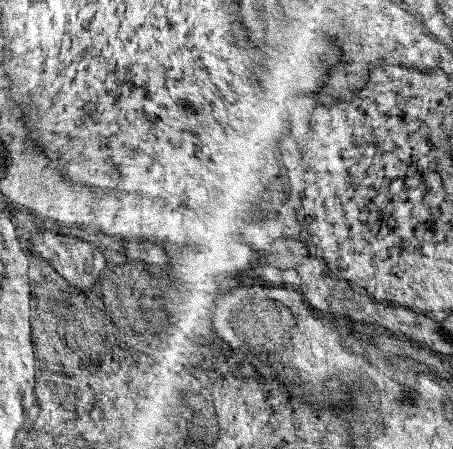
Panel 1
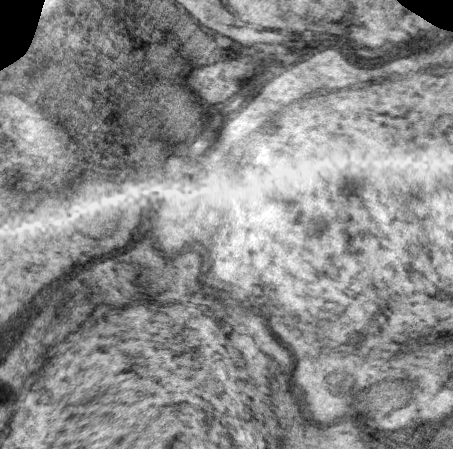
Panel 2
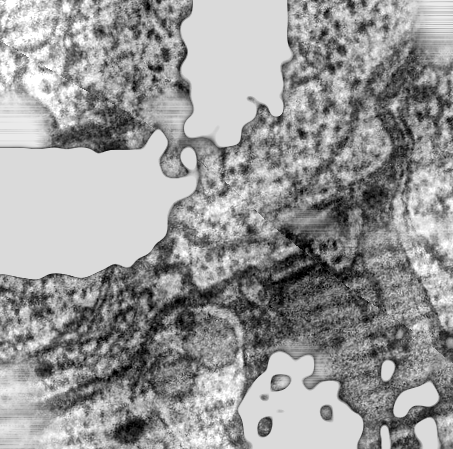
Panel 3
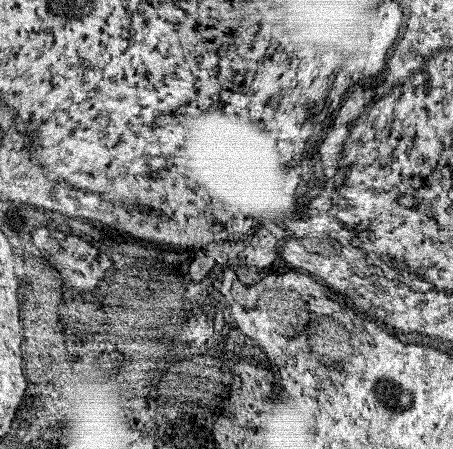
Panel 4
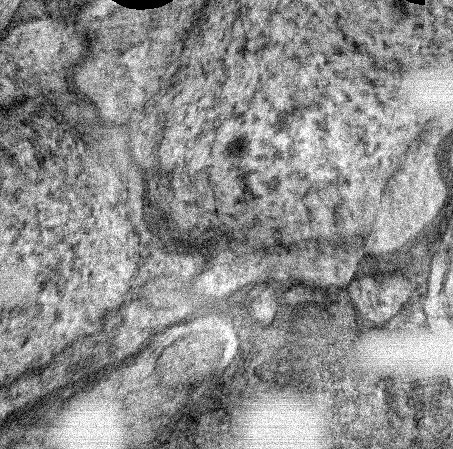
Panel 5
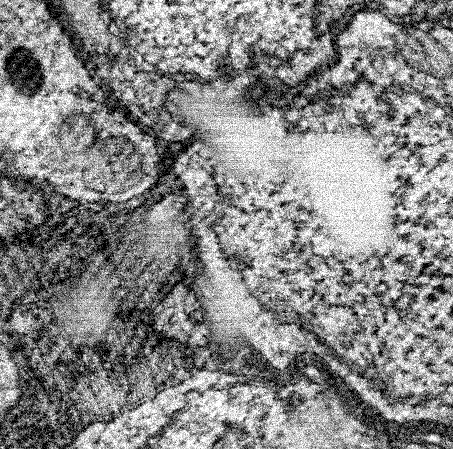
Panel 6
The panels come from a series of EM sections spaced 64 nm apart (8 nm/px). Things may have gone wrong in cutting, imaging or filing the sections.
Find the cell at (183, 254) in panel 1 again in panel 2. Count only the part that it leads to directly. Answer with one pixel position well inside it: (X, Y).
(185, 175)

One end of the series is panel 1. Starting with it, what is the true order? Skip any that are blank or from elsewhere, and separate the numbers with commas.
1, 5, 2, 6, 4, 3

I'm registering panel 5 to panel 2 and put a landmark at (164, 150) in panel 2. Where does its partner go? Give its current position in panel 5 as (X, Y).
(276, 331)

